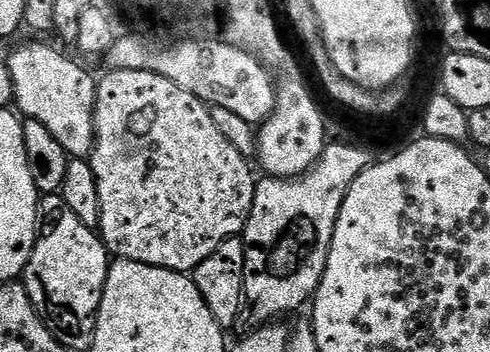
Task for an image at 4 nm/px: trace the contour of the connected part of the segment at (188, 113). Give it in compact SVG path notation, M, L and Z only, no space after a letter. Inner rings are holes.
M109 70L106 75L99 76L96 85L96 108L94 109L94 125L96 126L96 141L92 145L90 162L94 169L94 181L98 181L98 201L100 202L100 225L98 234L105 247L116 259L129 259L155 267L165 267L171 271L191 273L222 241L234 239L244 234L244 226L250 217L250 209L256 196L257 176L252 176L252 167L247 158L238 151L218 131L214 125L214 117L208 104L174 81L150 71L119 71Z

